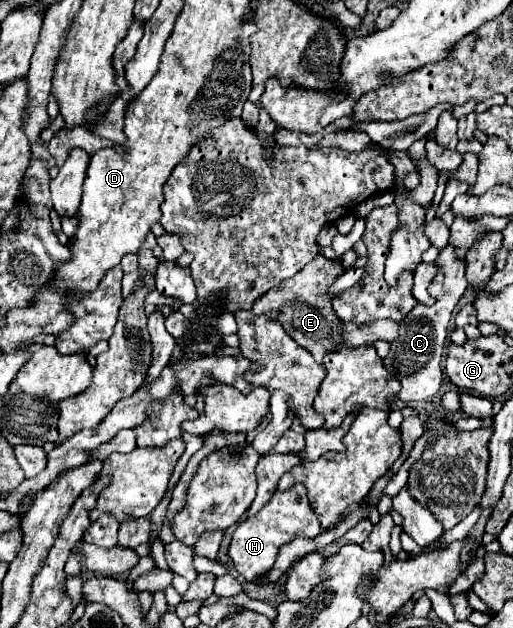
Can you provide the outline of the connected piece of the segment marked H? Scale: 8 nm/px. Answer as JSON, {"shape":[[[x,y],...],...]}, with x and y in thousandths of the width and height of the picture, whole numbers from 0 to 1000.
{"shape":[[[575,769],[563,782],[540,782],[524,801],[517,801],[517,807],[478,826],[454,849],[454,861],[446,868],[446,887],[458,896],[458,906],[481,922],[481,925],[497,925],[513,916],[520,916],[532,906],[532,896],[544,884],[544,874],[579,858],[579,855],[618,855],[626,849],[626,836],[606,811],[598,782],[591,769]]]}

